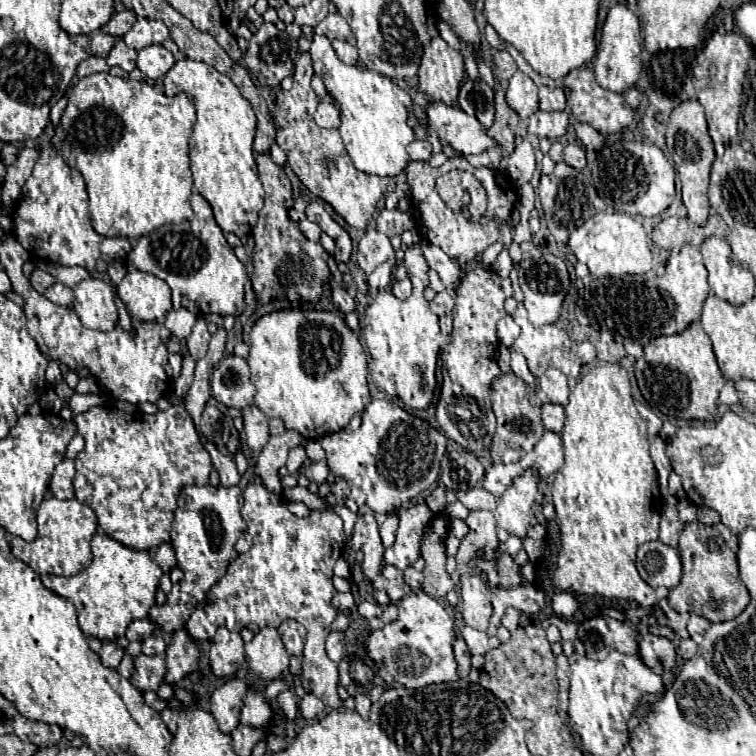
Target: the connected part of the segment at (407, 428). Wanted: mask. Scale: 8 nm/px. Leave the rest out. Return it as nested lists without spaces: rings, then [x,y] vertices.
[[[373,399],[365,411],[361,427],[353,433],[337,431],[321,439],[327,453],[327,465],[335,477],[357,485],[365,497],[367,507],[375,513],[395,515],[401,505],[427,491],[439,477],[439,463],[445,455],[447,439],[419,417],[403,411],[389,399]]]

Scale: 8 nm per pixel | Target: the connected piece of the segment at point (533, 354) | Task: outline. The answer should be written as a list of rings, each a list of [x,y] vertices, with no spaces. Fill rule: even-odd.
[[[523,303],[515,311],[513,319],[521,327],[521,335],[515,339],[513,349],[525,355],[529,371],[535,377],[543,375],[549,367],[557,367],[563,373],[569,373],[571,339],[567,331],[559,329],[557,325],[533,327],[527,319],[527,311]]]

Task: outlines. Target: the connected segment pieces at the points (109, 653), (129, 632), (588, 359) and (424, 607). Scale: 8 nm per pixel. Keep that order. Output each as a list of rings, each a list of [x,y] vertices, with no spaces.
[[[107,641],[107,643],[103,645],[103,649],[99,651],[101,663],[103,663],[105,667],[111,667],[111,669],[117,669],[117,665],[119,665],[121,659],[123,659],[123,655],[125,655],[125,651],[123,651],[115,641]]]
[[[149,619],[135,620],[126,630],[126,637],[129,641],[141,641],[150,636],[154,631],[154,625]]]
[[[589,341],[581,343],[581,345],[577,347],[577,357],[581,359],[581,363],[583,363],[583,365],[593,363],[593,361],[595,361],[595,347],[593,347]]]
[[[419,591],[405,595],[403,603],[399,603],[399,617],[383,629],[373,631],[367,639],[363,639],[363,645],[367,649],[367,659],[385,661],[397,683],[409,689],[419,689],[429,683],[447,683],[459,679],[453,641],[455,631],[449,613],[437,603],[437,599]]]

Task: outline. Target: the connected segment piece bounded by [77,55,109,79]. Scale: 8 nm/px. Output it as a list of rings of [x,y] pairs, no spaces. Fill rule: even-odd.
[[[89,57],[89,59],[85,59],[83,63],[79,63],[79,67],[77,67],[77,77],[79,79],[83,79],[83,77],[87,77],[87,75],[93,75],[93,73],[101,73],[101,71],[109,71],[109,65],[101,59],[101,57]]]

